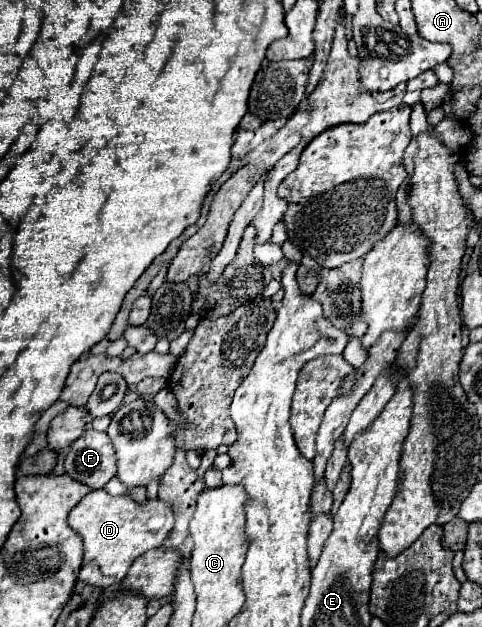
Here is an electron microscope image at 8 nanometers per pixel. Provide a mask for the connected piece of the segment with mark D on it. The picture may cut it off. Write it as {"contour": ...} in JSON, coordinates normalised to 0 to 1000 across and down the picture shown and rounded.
{"contour":[[[197,781],[172,791],[143,817],[143,839],[172,861],[172,903],[164,925],[185,935],[226,938],[251,928],[284,887],[338,868],[359,842],[359,817],[355,807],[334,797],[309,797],[301,807],[288,807],[263,788],[226,791],[218,781]]]}

